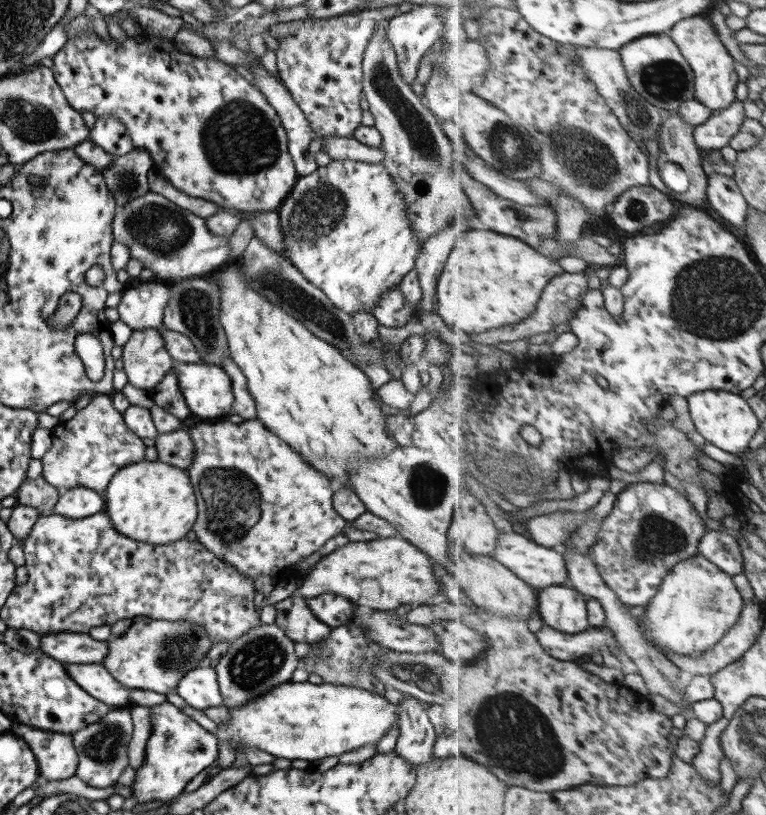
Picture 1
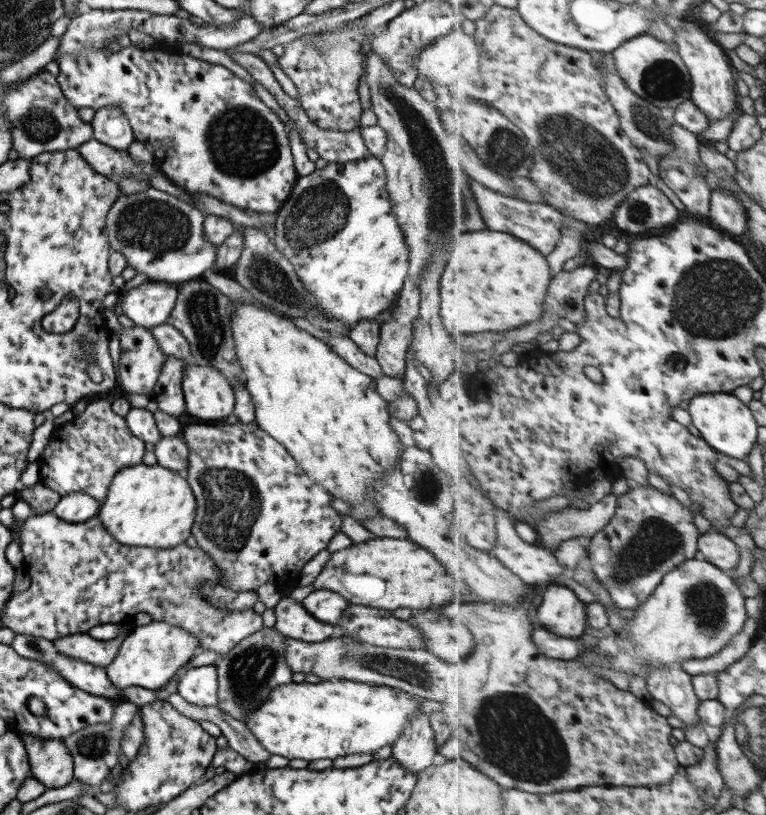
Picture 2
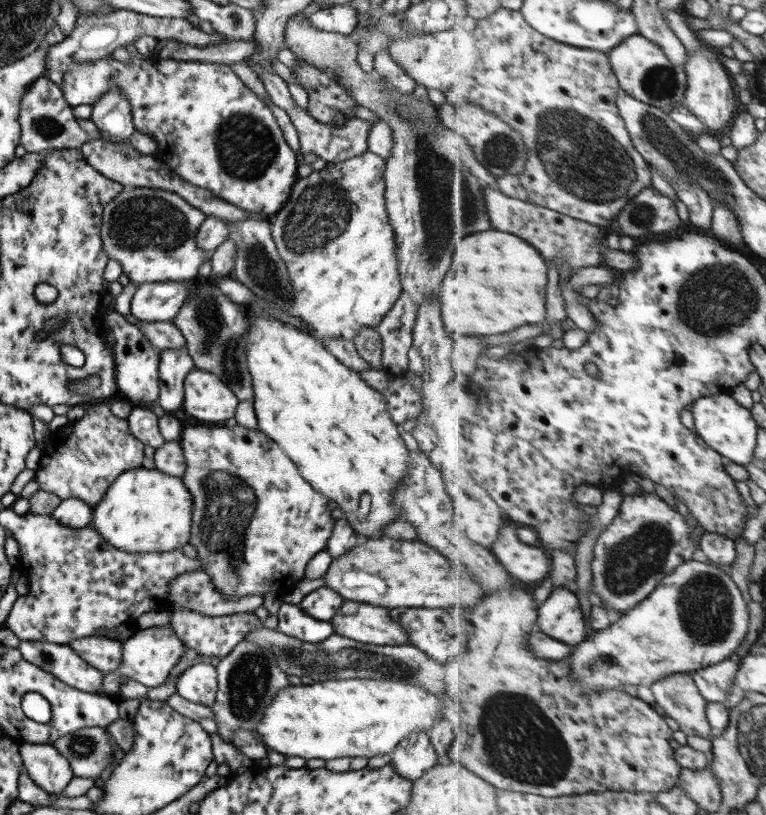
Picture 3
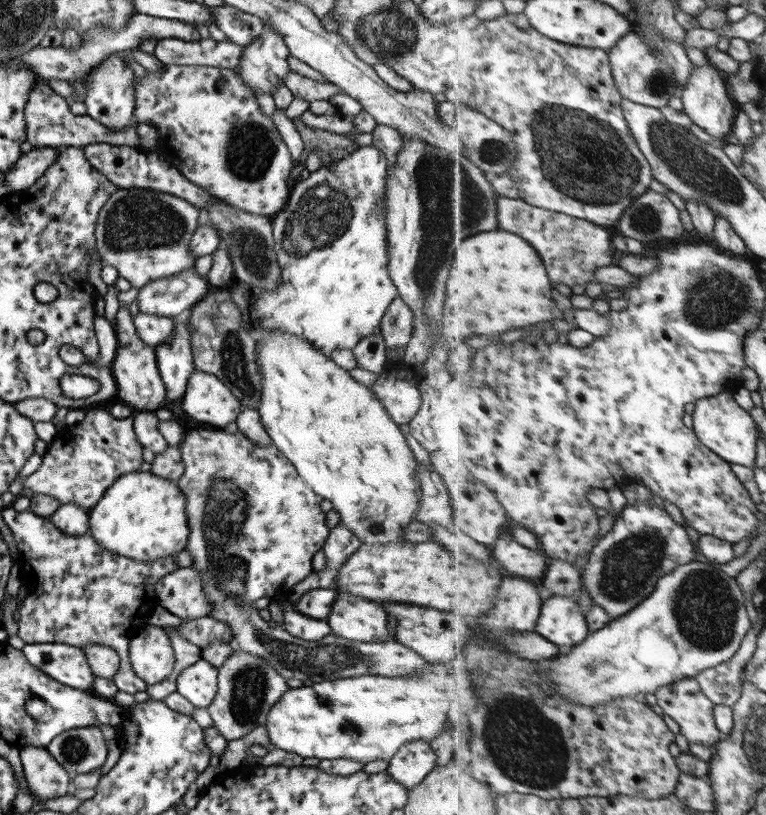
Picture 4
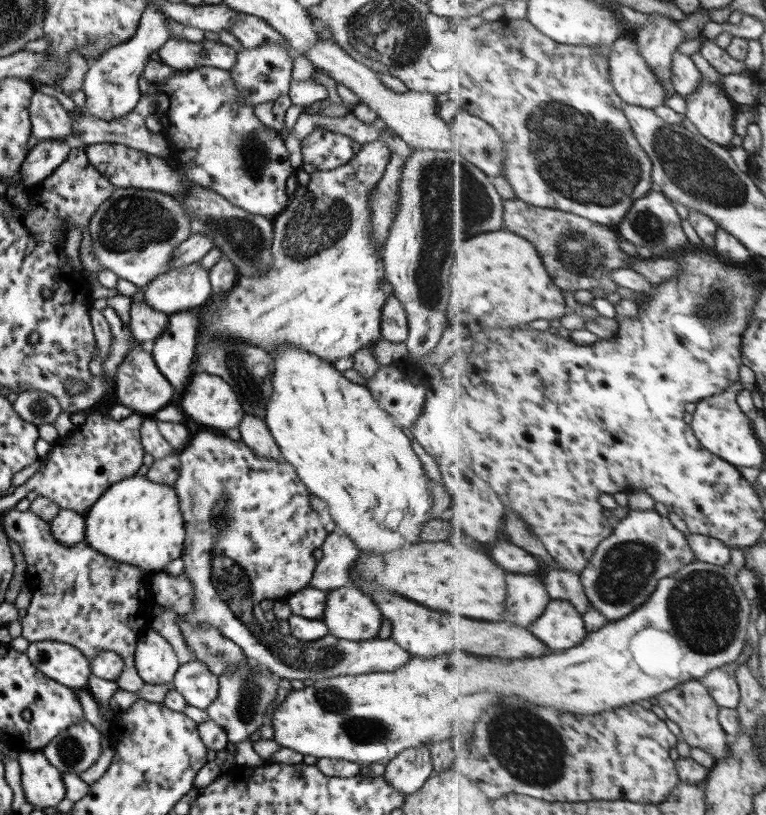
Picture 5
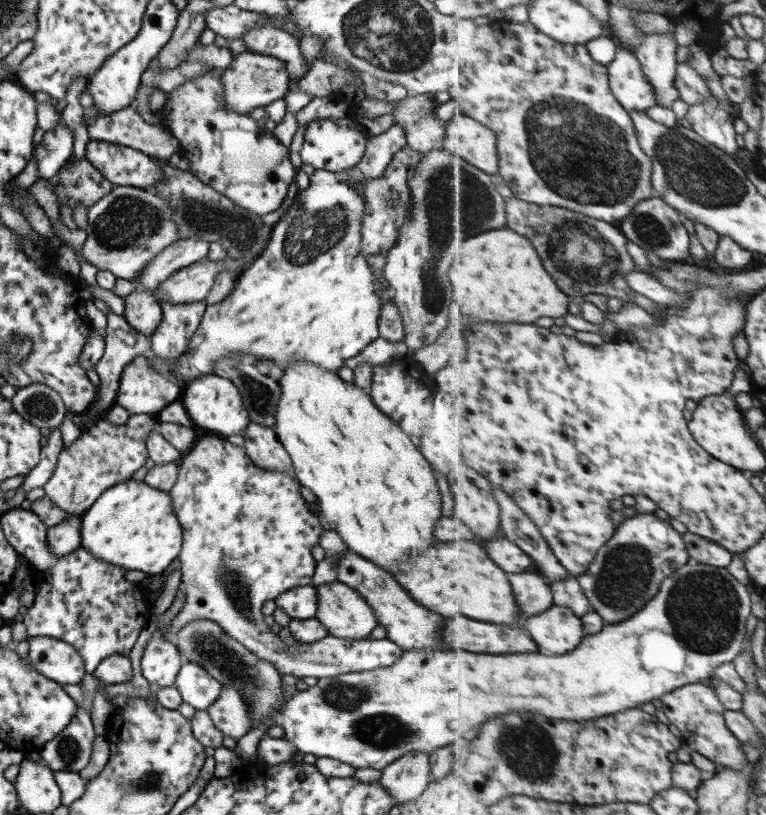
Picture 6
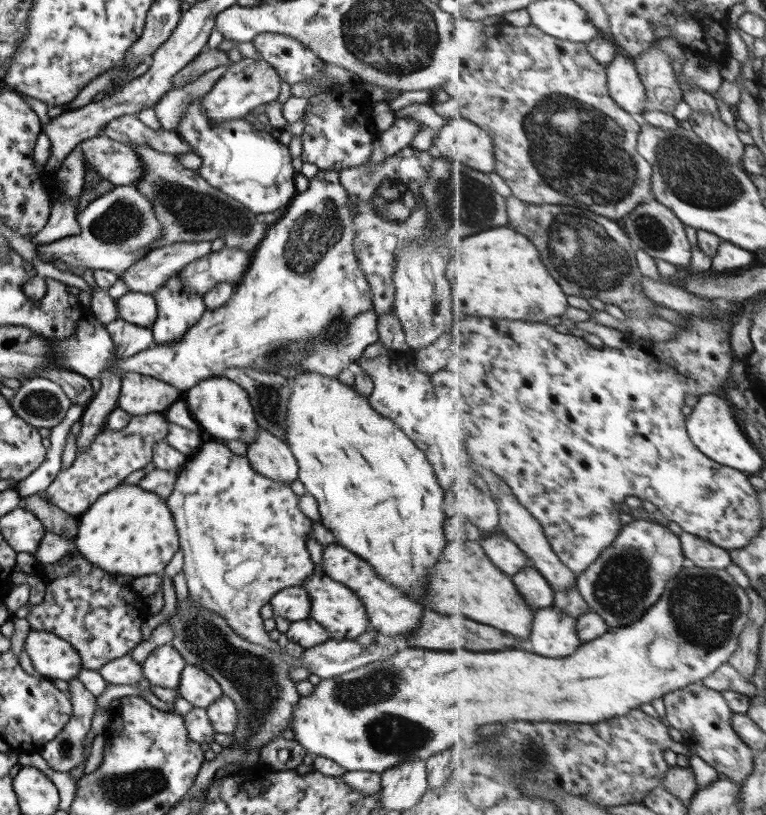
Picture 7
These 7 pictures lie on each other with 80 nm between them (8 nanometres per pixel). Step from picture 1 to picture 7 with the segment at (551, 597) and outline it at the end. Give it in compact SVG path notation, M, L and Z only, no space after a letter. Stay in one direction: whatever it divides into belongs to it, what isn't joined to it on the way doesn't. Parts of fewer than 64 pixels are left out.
M555 606L536 611L529 649L541 656L571 656L581 645L577 632L578 619Z

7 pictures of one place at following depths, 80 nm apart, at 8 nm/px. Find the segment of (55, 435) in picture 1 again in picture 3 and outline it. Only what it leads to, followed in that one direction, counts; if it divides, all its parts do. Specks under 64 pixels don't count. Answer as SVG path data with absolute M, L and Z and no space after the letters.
M100 401L89 403L82 419L68 421L61 428L49 432L43 441L32 478L38 489L58 496L60 500L78 498L91 506L101 500L116 476L139 467L143 460L144 444L130 433L127 420L113 416L109 405Z

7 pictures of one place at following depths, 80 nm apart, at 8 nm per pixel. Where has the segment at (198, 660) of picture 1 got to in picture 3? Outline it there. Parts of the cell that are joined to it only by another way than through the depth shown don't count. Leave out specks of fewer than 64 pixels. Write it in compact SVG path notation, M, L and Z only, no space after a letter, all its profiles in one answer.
M157 625L148 628L133 628L131 636L122 641L121 662L113 671L102 675L101 694L117 698L119 681L117 678L131 678L139 681L147 688L163 684L170 670L175 668L182 653L182 642L175 636L173 629L168 625Z

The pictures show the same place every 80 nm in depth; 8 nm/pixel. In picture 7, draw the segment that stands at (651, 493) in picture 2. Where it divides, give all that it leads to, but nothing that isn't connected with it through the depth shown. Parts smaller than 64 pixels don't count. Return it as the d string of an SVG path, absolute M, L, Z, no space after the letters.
M650 517L633 520L596 563L578 574L579 589L592 612L600 614L610 628L621 628L641 620L661 600L667 582L688 564L680 536Z

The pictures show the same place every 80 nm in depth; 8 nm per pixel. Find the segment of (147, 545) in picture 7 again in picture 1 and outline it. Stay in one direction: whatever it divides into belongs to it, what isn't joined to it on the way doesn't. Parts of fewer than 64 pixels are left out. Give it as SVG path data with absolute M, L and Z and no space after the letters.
M144 458L120 468L107 483L104 513L119 534L147 544L169 544L184 538L196 519L196 500L185 470L146 461Z

